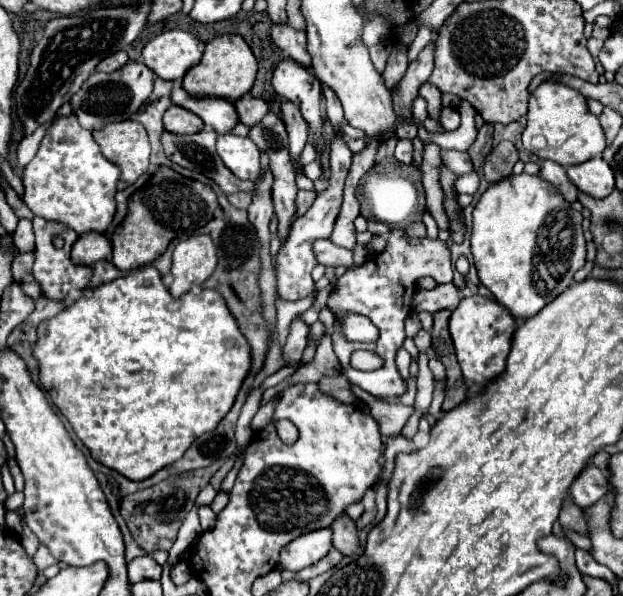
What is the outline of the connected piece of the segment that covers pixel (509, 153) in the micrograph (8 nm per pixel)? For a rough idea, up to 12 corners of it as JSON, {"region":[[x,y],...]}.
{"region":[[510,141],[484,159],[484,179],[512,175],[518,151]]}

